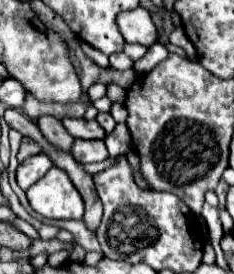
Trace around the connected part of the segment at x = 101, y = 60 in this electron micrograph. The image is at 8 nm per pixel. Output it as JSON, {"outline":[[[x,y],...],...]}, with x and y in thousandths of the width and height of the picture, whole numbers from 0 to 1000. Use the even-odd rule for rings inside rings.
{"outline":[[[355,146],[342,150],[346,175],[355,190],[415,237],[436,248],[470,245],[462,204],[427,190],[419,179],[385,168],[385,161],[359,153]]]}

